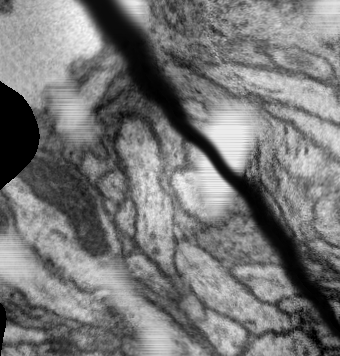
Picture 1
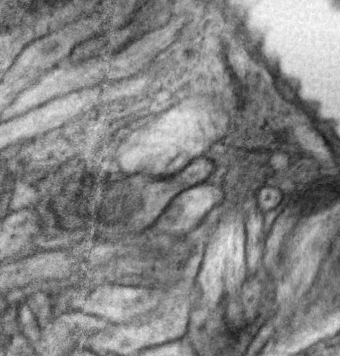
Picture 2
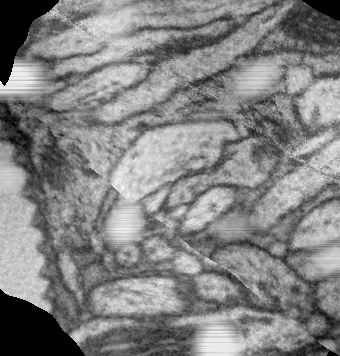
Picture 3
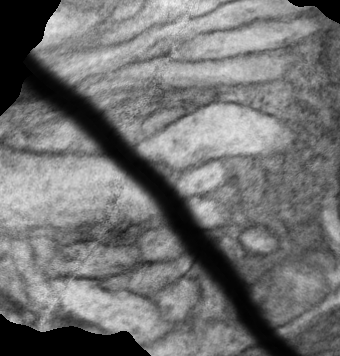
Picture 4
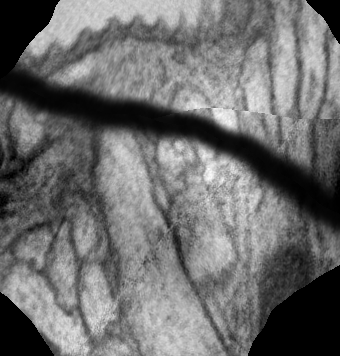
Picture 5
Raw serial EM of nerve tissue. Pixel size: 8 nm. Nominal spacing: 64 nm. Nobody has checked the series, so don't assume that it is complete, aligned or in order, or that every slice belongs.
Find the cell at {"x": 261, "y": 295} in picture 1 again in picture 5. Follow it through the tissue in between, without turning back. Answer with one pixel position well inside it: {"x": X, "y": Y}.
{"x": 84, "y": 235}

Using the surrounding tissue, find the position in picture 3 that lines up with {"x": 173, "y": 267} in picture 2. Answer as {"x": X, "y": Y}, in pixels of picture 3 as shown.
{"x": 270, "y": 228}

